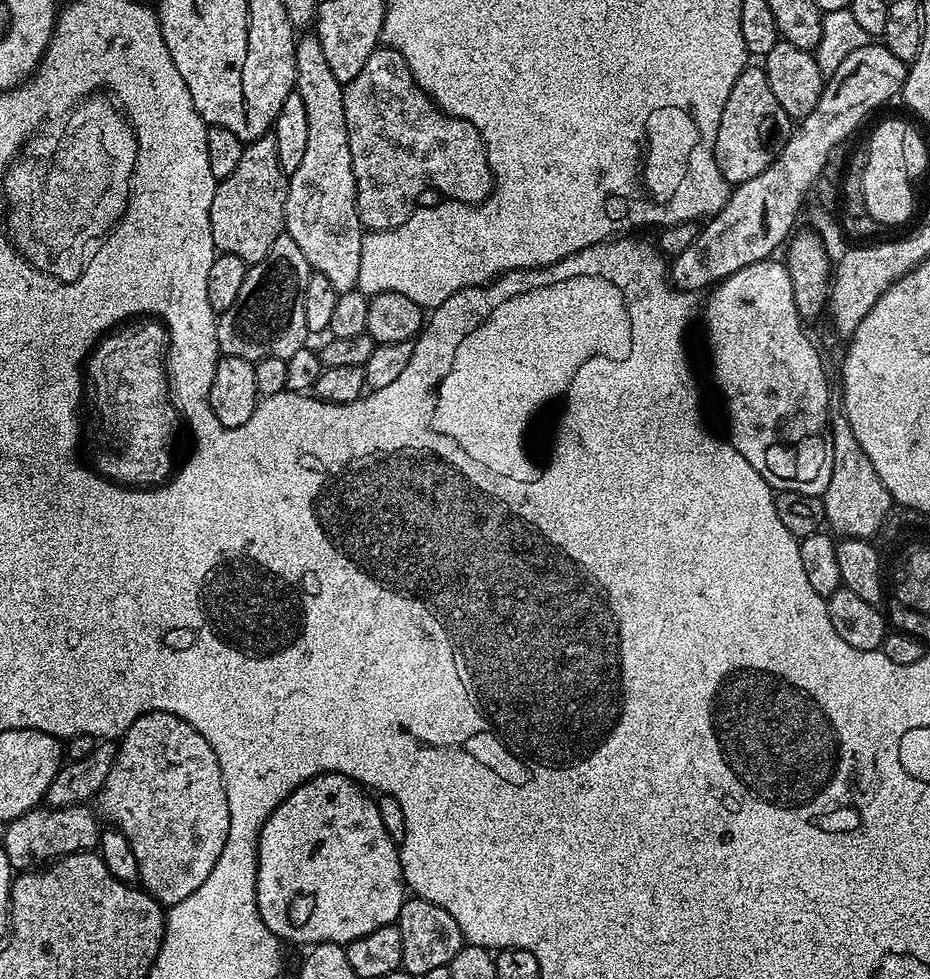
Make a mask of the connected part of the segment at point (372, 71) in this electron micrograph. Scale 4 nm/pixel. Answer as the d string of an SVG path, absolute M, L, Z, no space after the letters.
M378 46L370 54L370 58L366 58L366 66L362 66L362 70L358 70L358 78L351 80L344 90L344 105L346 106L346 134L350 138L350 162L354 166L354 182L356 183L356 205L358 206L358 218L361 225L369 232L385 232L391 228L402 226L402 222L406 222L406 218L410 218L410 214L415 212L416 199L418 194L427 188L433 188L440 192L441 197L457 200L459 204L481 204L484 199L492 192L494 187L492 183L492 171L488 165L487 152L484 149L484 143L479 136L478 130L474 125L466 120L460 120L458 117L449 116L443 111L416 84L415 78L411 76L410 67L406 64L405 58L396 49L385 46Z

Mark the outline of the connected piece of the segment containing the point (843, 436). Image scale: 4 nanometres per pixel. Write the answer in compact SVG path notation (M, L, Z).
M843 414L831 417L832 429L832 469L830 470L830 486L826 486L824 495L824 519L833 533L854 540L868 540L879 533L884 525L889 510L893 507L892 495L882 486L882 478L878 478L878 470L866 458L866 450L858 446L858 438L854 438L854 430L850 430L848 419Z

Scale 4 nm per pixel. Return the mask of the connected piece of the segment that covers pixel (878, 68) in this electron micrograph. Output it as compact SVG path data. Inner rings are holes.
M869 42L847 55L838 68L827 77L822 94L818 98L818 106L810 110L810 114L799 121L792 129L792 135L784 144L779 156L758 174L758 178L750 178L750 182L742 182L735 185L728 193L726 206L718 210L716 215L711 217L697 231L696 236L682 250L682 254L674 257L670 264L670 283L673 288L696 294L699 288L707 289L717 282L725 280L730 274L742 270L742 266L750 266L754 262L775 257L776 247L783 245L785 241L793 235L797 227L796 219L800 216L800 203L804 200L804 195L811 193L816 186L816 180L822 174L826 166L826 158L830 153L837 151L841 147L840 143L871 114L875 108L880 108L891 96L901 95L904 79L908 77L908 68L905 61L894 58L890 50L884 48L883 43Z

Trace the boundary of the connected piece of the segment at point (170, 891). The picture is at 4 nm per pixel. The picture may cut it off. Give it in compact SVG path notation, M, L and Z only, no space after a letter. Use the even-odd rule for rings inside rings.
M148 712L136 719L134 726L119 737L116 761L110 774L106 774L106 782L98 797L99 804L99 815L105 821L108 819L111 827L126 834L130 850L134 850L138 858L139 883L162 906L190 898L190 894L210 878L210 870L214 870L214 862L218 862L218 854L222 854L222 846L226 846L230 810L218 758L214 758L210 742L206 742L194 726L169 712Z

